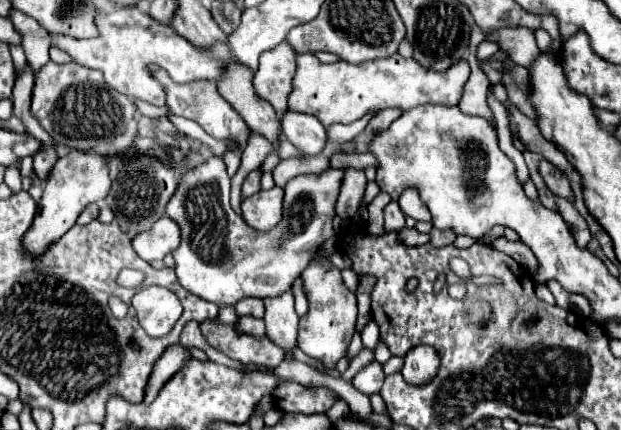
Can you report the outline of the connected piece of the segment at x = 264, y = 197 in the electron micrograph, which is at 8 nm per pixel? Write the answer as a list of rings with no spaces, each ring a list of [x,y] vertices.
[[[274,186],[272,190],[260,190],[242,202],[242,216],[246,224],[258,232],[272,230],[282,220],[284,190]]]

